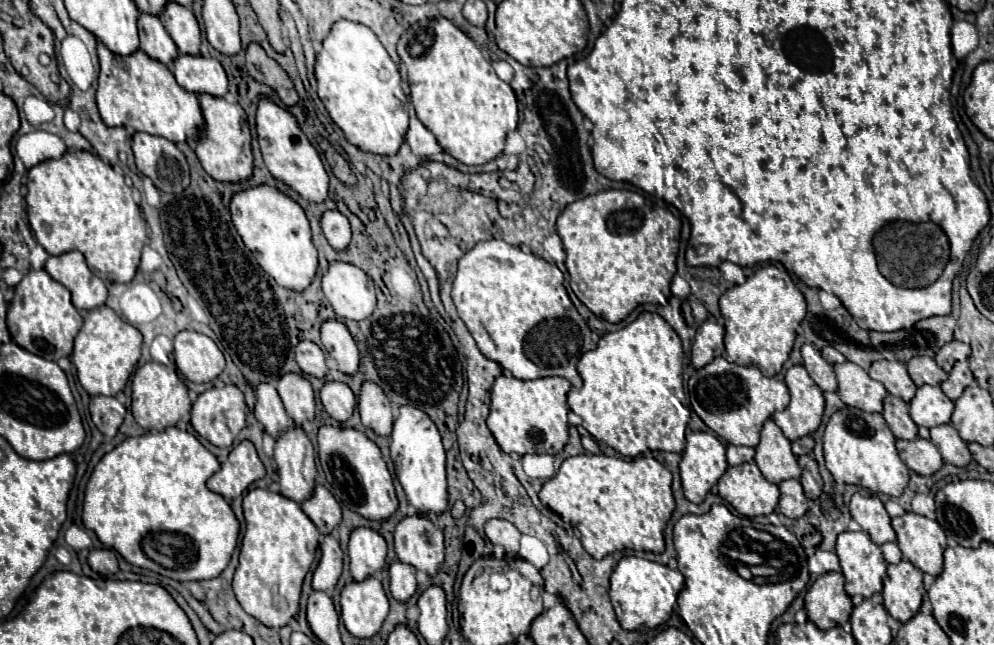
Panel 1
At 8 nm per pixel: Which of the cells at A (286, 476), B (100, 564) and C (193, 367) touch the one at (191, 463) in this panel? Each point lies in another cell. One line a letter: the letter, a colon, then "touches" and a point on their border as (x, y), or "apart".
A: apart
B: touches (111, 549)
C: apart

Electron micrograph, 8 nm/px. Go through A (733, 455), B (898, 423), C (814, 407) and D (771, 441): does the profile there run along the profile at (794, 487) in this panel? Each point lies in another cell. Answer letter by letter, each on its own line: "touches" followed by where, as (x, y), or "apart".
A: apart
B: apart
C: apart
D: touches (788, 479)

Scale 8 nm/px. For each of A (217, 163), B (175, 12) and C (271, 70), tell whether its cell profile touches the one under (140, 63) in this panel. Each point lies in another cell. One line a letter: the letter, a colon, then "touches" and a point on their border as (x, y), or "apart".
A: touches (203, 120)
B: apart
C: apart

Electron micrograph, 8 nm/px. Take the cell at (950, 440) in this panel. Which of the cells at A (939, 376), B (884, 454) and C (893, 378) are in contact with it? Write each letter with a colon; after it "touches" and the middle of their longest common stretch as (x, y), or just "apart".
A: apart
B: apart
C: apart

